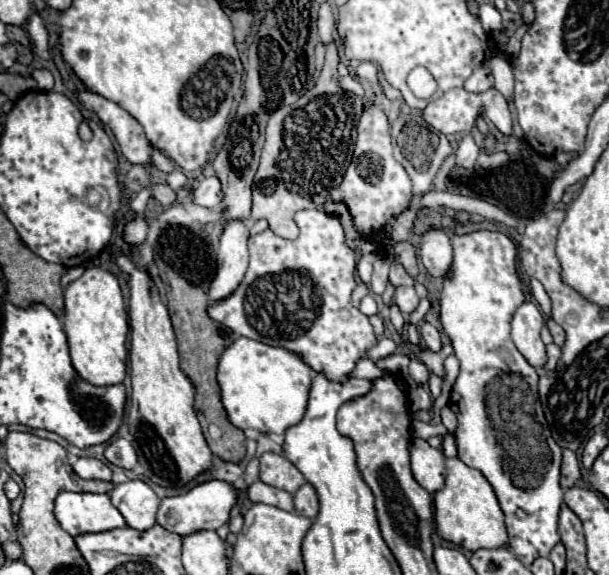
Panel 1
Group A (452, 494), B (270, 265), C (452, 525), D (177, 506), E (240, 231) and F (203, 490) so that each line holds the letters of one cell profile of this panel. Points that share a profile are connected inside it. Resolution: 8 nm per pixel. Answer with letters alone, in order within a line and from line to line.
A C
B
D F
E

